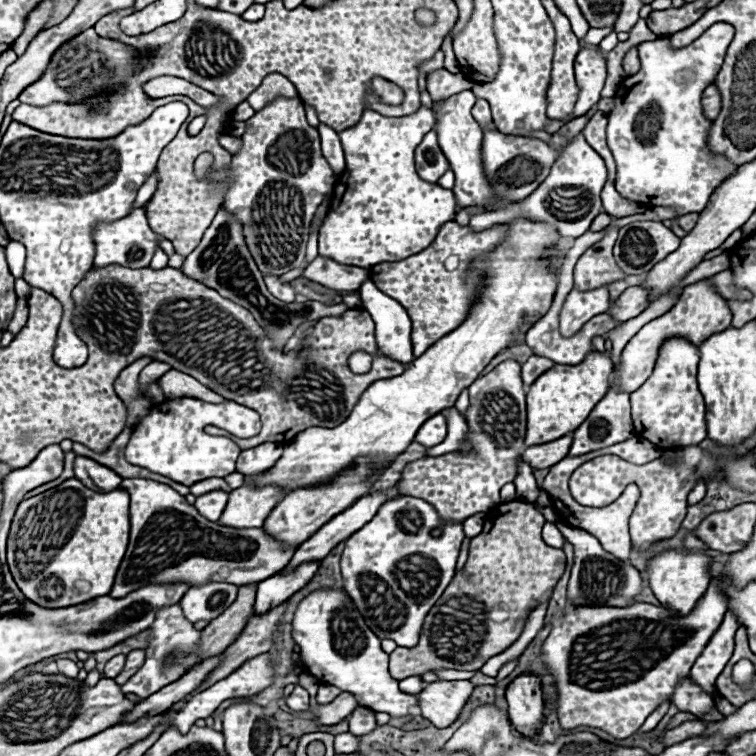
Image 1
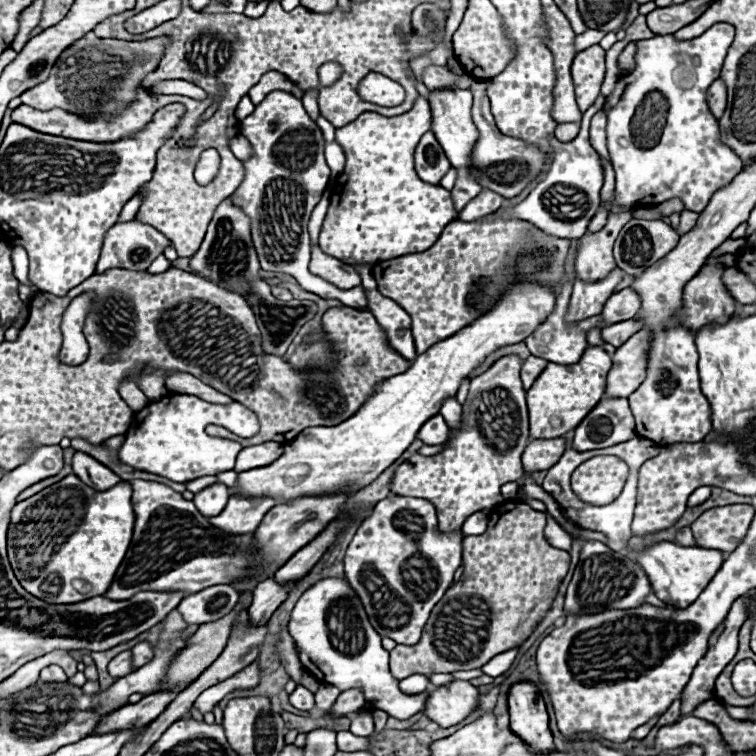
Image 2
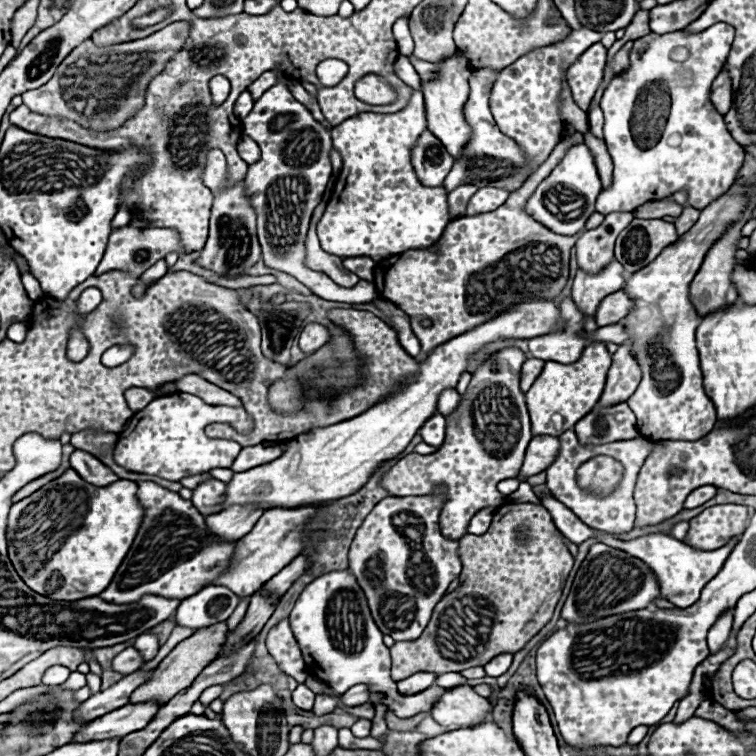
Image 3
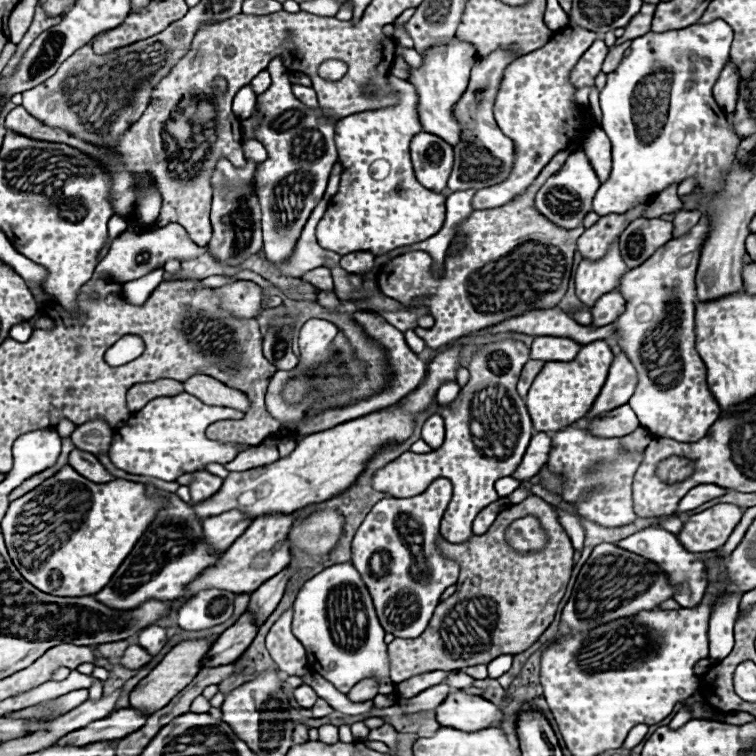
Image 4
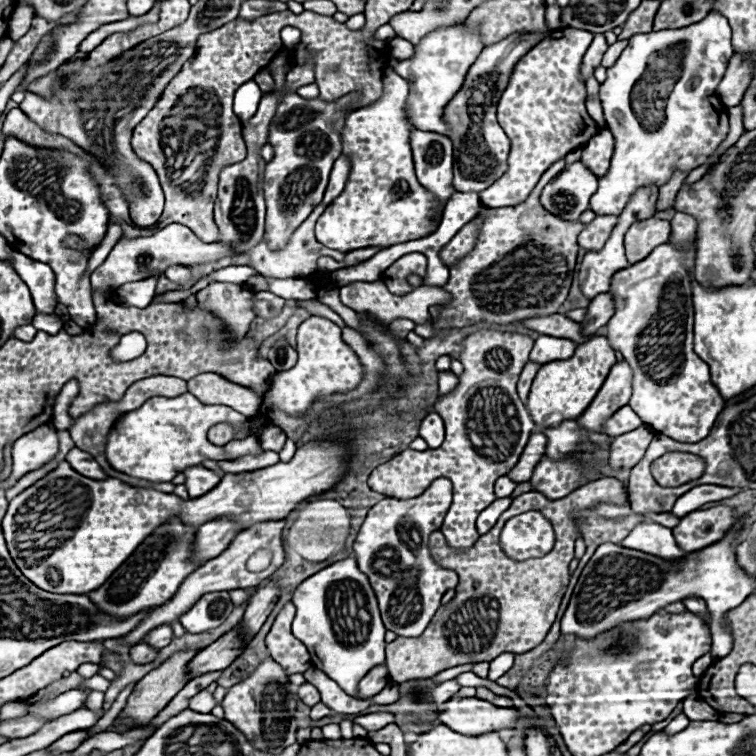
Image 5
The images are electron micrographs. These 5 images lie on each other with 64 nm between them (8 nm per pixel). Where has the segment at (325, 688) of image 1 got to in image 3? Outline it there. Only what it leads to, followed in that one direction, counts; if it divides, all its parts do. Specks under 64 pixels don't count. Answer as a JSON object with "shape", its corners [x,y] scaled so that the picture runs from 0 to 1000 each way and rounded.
{"shape":[[[437,915],[437,918],[421,918],[421,921],[418,921],[418,931],[415,931],[413,942],[415,942],[418,947],[429,947],[429,944],[442,942],[442,939],[444,939],[442,918],[444,918],[444,915]]]}

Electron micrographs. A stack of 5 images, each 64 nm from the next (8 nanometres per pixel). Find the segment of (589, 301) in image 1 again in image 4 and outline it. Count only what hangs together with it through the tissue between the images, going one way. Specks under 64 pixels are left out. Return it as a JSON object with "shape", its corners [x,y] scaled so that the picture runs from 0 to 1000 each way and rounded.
{"shape":[[[817,315],[807,323],[802,339],[791,344],[770,344],[762,357],[762,389],[775,407],[802,386],[810,386],[817,378],[817,365],[828,360],[828,347],[823,344]]]}

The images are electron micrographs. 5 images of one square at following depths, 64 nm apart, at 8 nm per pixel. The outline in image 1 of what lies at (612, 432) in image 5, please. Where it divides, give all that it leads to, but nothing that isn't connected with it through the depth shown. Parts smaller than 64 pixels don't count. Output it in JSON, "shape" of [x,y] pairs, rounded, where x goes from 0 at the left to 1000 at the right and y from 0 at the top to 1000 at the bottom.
{"shape":[[[807,516],[794,534],[780,545],[780,550],[759,569],[759,585],[754,590],[754,603],[767,603],[783,598],[786,593],[802,593],[831,582],[839,571],[833,553],[833,532],[828,519]]]}

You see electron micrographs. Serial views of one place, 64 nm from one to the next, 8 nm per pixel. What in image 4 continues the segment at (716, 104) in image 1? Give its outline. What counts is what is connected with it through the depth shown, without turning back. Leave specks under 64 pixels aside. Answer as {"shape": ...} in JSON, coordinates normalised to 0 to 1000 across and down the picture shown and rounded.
{"shape":[[[963,82],[944,114],[944,130],[960,148],[971,148],[976,119],[979,119],[979,95],[971,82]]]}

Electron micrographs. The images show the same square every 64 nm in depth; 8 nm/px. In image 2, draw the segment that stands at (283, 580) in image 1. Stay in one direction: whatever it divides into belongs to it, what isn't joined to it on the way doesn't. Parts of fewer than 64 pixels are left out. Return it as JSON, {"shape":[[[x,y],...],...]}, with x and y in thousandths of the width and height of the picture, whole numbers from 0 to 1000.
{"shape":[[[362,765],[344,770],[333,783],[333,799],[328,804],[331,825],[336,825],[336,828],[352,825],[354,817],[360,815],[360,810],[378,794],[378,788],[381,788],[381,783],[389,772],[392,770],[370,775],[370,772],[362,770]]]}

